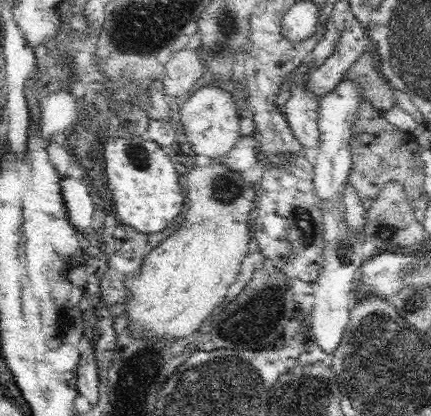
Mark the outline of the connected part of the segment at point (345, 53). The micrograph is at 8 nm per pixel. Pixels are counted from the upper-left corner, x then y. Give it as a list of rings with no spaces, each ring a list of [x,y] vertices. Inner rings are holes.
[[[350,19],[340,34],[334,53],[324,61],[322,67],[310,73],[308,91],[320,97],[330,93],[345,78],[348,68],[369,49],[372,49],[372,45],[365,29],[357,19]]]

